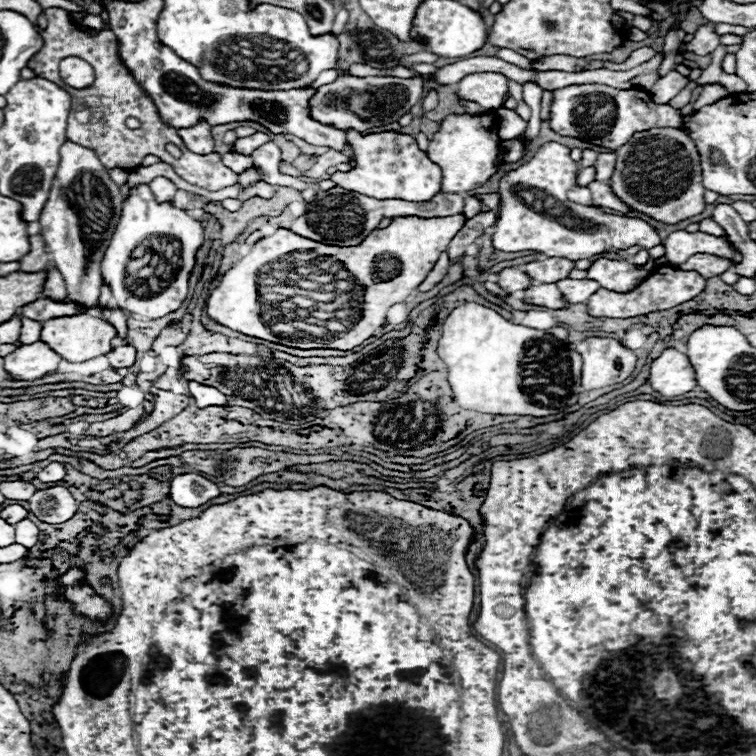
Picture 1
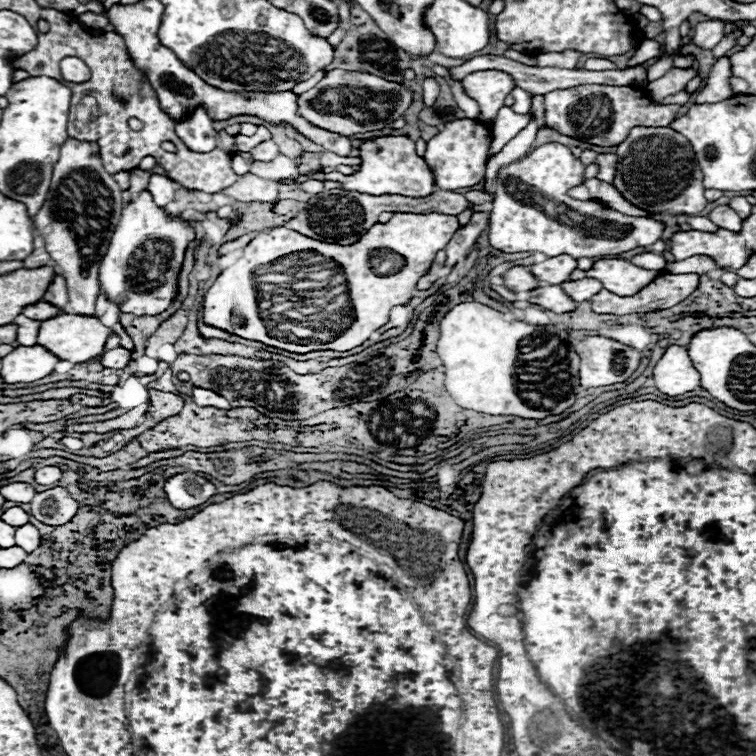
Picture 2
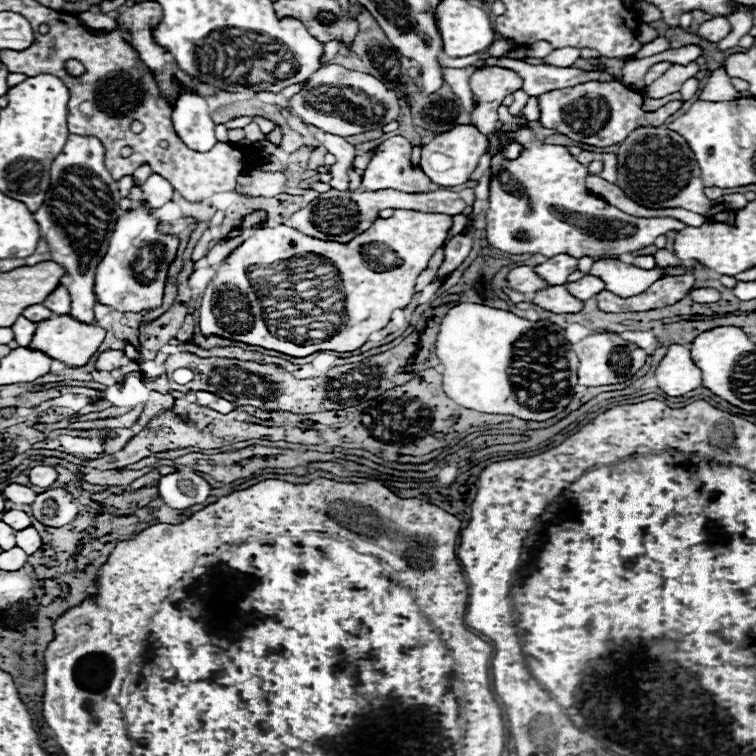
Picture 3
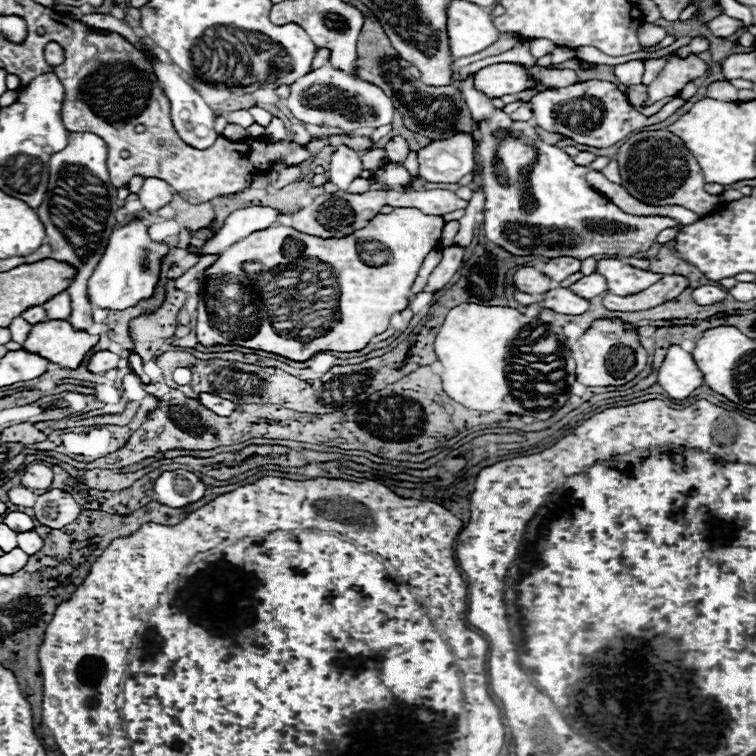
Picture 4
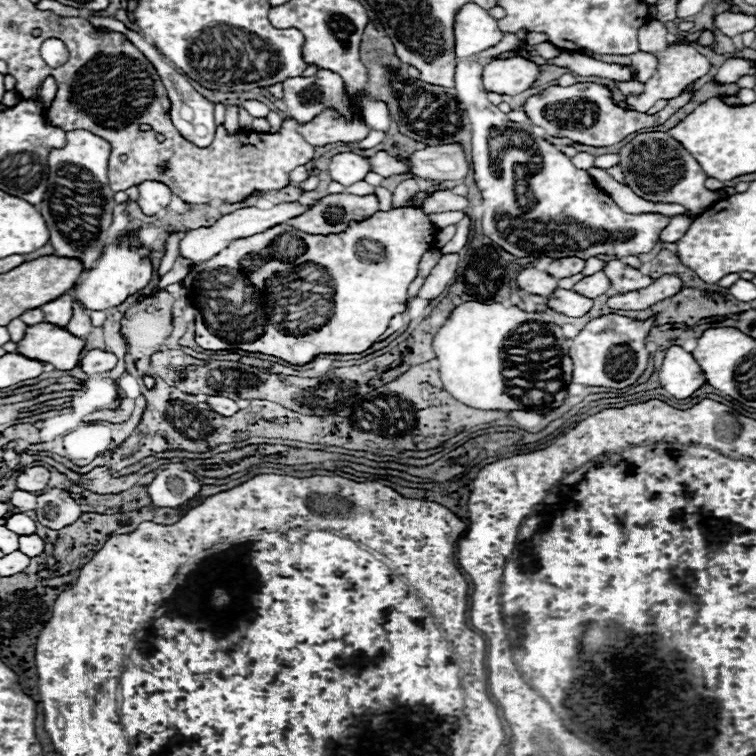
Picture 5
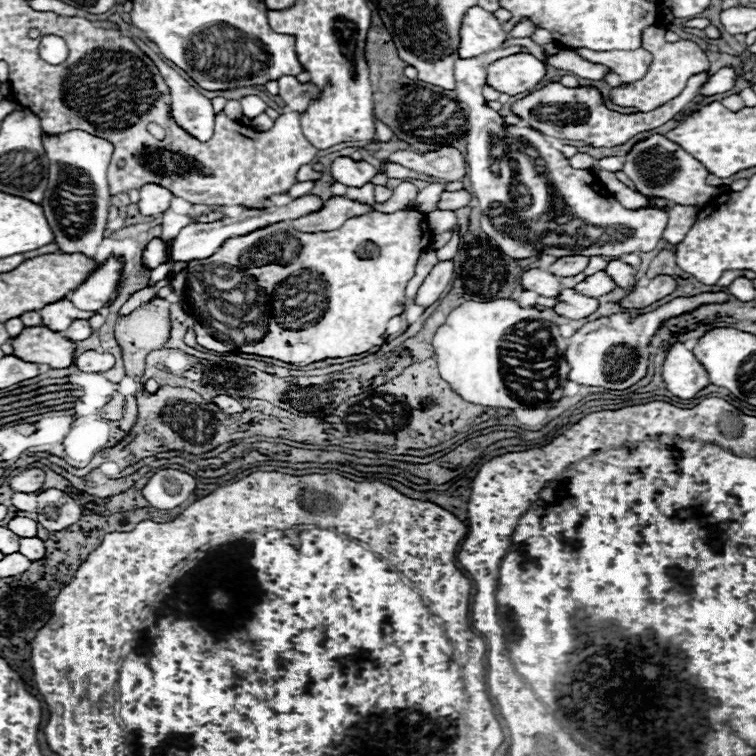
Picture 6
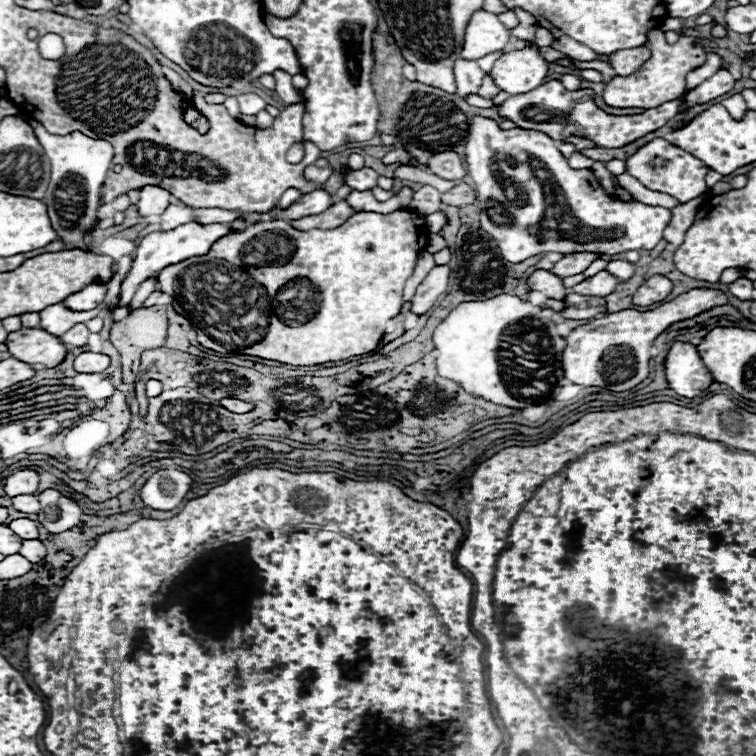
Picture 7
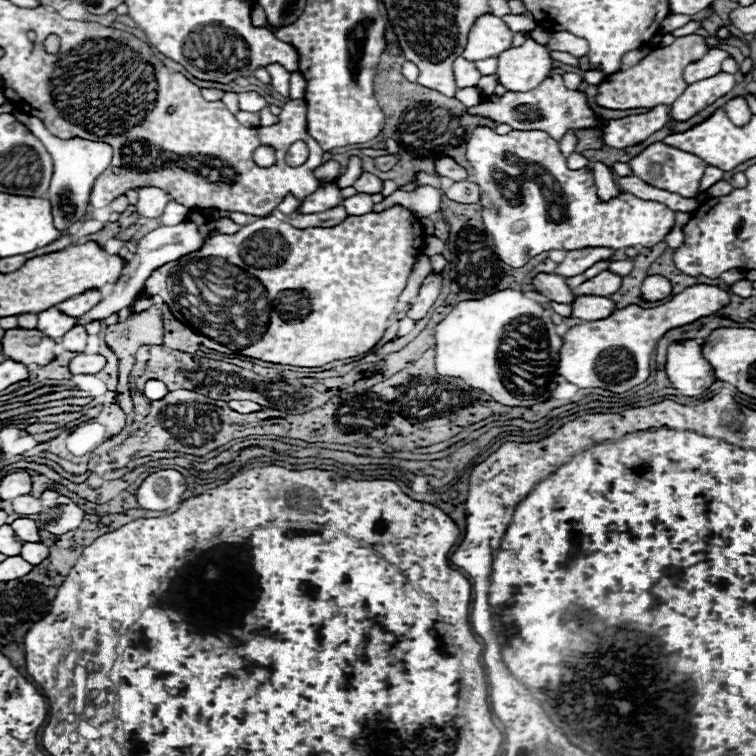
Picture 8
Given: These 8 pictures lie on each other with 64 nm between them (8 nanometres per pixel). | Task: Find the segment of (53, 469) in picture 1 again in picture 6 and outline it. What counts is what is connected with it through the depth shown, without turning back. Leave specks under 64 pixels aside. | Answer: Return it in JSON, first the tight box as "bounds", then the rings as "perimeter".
{"bounds":[10,468,44,494],"perimeter":[[[38,468],[24,470],[24,472],[16,474],[14,478],[10,478],[10,488],[12,488],[14,492],[34,494],[34,492],[40,492],[42,484],[44,484],[44,472],[38,470]]]}

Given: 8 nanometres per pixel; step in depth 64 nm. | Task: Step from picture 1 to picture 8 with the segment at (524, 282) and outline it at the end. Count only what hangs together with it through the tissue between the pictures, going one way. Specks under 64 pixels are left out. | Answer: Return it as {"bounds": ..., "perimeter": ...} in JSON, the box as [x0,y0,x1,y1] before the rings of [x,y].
{"bounds":[532,274,576,304],"perimeter":[[[538,274],[532,284],[540,294],[546,294],[550,300],[560,304],[572,304],[576,298],[576,294],[566,284],[566,280],[556,274]]]}

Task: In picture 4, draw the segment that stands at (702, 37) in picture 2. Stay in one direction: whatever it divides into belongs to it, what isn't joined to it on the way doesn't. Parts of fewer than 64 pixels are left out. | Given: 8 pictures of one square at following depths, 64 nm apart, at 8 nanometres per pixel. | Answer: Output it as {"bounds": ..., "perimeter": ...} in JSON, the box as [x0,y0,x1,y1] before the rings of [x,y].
{"bounds":[708,14,742,38],"perimeter":[[[720,14],[720,16],[716,16],[714,20],[708,22],[708,28],[710,28],[716,36],[724,36],[724,38],[736,34],[740,26],[742,26],[742,22],[736,20],[736,18],[730,18],[728,14]]]}

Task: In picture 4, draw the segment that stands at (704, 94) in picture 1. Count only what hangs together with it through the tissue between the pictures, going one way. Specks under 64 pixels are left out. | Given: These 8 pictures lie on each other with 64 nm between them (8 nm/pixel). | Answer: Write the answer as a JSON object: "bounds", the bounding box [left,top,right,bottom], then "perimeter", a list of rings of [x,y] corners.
{"bounds":[708,82,738,102],"perimeter":[[[714,82],[710,88],[708,88],[708,98],[714,98],[714,100],[722,100],[722,102],[734,102],[734,100],[738,100],[736,98],[736,94],[738,94],[738,90],[730,84],[730,82]]]}

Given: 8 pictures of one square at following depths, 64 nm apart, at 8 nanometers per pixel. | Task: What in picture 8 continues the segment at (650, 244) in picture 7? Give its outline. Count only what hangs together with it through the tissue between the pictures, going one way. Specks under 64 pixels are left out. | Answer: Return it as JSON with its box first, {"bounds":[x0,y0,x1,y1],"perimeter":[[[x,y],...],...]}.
{"bounds":[466,128,676,268],"perimeter":[[[476,128],[466,148],[466,158],[472,168],[472,180],[480,186],[482,220],[486,230],[494,238],[498,258],[520,268],[530,258],[548,250],[580,250],[586,246],[606,246],[606,248],[630,248],[630,246],[654,246],[664,240],[664,236],[674,228],[676,212],[672,212],[662,202],[642,200],[634,194],[622,192],[618,198],[602,204],[596,196],[594,172],[590,166],[580,170],[570,170],[566,158],[562,156],[558,142],[542,130],[512,130],[506,136],[498,136],[490,128]]]}

